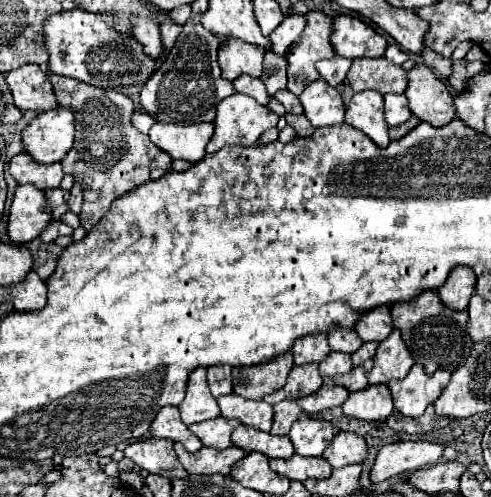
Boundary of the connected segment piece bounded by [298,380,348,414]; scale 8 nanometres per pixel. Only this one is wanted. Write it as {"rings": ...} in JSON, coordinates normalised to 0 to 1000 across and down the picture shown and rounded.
{"rings":[[[660,765],[660,773],[652,777],[648,789],[623,797],[623,801],[607,801],[607,817],[623,829],[623,833],[644,833],[660,821],[676,821],[676,817],[697,817],[709,801],[709,785],[701,777],[684,777],[676,765]]]}

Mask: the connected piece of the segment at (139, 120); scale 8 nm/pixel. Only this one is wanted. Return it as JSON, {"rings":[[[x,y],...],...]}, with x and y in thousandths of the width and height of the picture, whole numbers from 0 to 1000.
{"rings":[[[275,223],[269,235],[269,249],[273,249],[285,266],[301,270],[305,254],[314,249],[314,237],[305,237],[305,229],[297,229],[297,225]]]}

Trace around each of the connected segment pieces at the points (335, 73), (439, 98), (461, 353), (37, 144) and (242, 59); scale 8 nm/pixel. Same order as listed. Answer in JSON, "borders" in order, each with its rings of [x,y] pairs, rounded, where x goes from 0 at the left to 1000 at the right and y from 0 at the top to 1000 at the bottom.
{"borders":[[[[680,113],[680,117],[672,117],[672,121],[648,125],[648,145],[652,145],[652,153],[656,153],[672,173],[688,173],[688,169],[701,165],[713,129],[717,129],[713,117]]],[[[843,133],[831,145],[831,157],[835,165],[827,177],[827,197],[835,201],[835,221],[843,233],[880,254],[908,254],[916,241],[925,241],[929,217],[921,189],[872,133]]],[[[864,584],[835,608],[807,608],[794,616],[794,628],[802,656],[819,668],[843,724],[859,732],[872,753],[884,744],[925,748],[957,716],[961,684],[949,664],[949,628],[929,628],[904,616],[884,584]]],[[[126,213],[77,229],[45,266],[49,302],[73,326],[122,326],[151,290],[151,225]]],[[[456,76],[444,97],[444,129],[452,137],[452,153],[460,161],[477,161],[493,149],[530,157],[538,105],[538,97],[501,89],[489,76]]]]}

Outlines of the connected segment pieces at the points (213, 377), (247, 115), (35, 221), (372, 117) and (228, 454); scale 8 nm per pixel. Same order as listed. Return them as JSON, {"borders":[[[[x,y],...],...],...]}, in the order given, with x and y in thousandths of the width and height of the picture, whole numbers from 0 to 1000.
{"borders":[[[[436,732],[424,740],[424,777],[436,797],[473,793],[473,736]]],[[[473,189],[468,197],[456,197],[440,217],[436,274],[428,278],[428,286],[420,294],[420,306],[436,310],[456,294],[517,294],[521,282],[530,278],[530,270],[558,258],[562,249],[566,249],[566,233],[554,221],[517,205],[501,189]]],[[[41,370],[33,378],[20,443],[16,443],[16,475],[29,491],[53,491],[86,471],[86,463],[106,447],[106,414],[94,406],[86,382],[61,370]]],[[[745,181],[721,189],[709,221],[705,245],[737,262],[770,294],[786,298],[794,290],[790,249],[782,241],[782,193],[766,181]]],[[[358,889],[354,905],[383,954],[456,954],[456,958],[464,958],[473,934],[501,918],[501,905],[493,905],[485,897],[464,897],[460,905],[411,897],[403,909],[387,913],[375,905],[375,897],[367,897]]]]}

